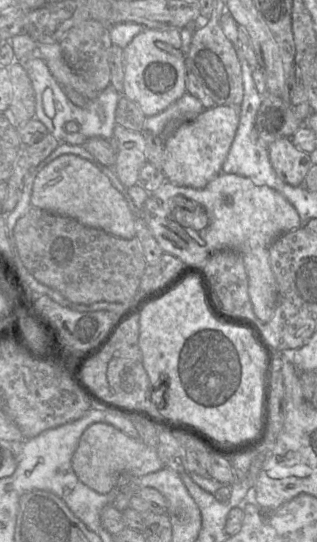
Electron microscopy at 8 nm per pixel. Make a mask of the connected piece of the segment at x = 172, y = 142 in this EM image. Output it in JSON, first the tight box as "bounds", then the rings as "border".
{"bounds":[162,105,240,188],"border":[[[214,105],[194,119],[185,121],[165,139],[162,172],[175,185],[204,188],[221,173],[222,165],[234,140],[240,121],[240,107]]]}

